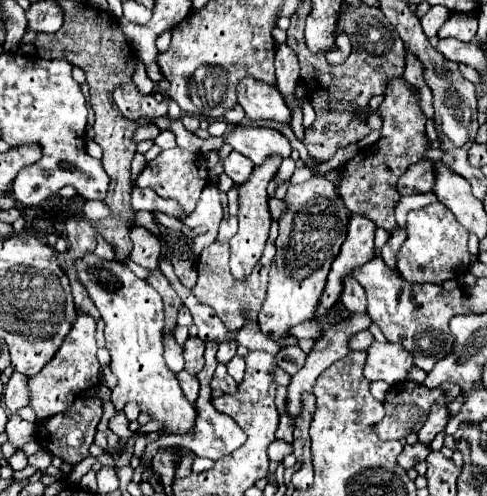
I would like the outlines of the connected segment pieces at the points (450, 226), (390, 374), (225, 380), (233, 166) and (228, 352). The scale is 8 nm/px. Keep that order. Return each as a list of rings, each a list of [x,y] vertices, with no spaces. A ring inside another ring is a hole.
[[[432,203],[424,209],[410,211],[406,215],[408,221],[408,239],[404,241],[398,253],[398,273],[402,279],[422,285],[434,283],[440,285],[446,279],[456,279],[470,267],[470,253],[468,253],[468,231],[454,219],[454,213],[442,203]]]
[[[372,343],[364,365],[364,377],[370,381],[386,381],[390,385],[406,381],[414,367],[414,355],[410,355],[398,343]]]
[[[218,365],[218,367],[216,367],[216,371],[214,371],[214,379],[210,381],[210,385],[212,385],[212,389],[218,389],[218,391],[222,391],[222,393],[230,393],[230,395],[238,389],[236,381],[226,373],[226,367],[224,367],[224,365]],[[220,371],[224,371],[224,373],[220,375]]]
[[[232,151],[224,159],[224,173],[228,173],[234,183],[246,183],[246,179],[250,177],[250,171],[254,171],[254,167],[256,165],[250,163],[250,159],[246,159],[244,155],[238,155],[236,151]]]
[[[222,343],[222,347],[218,347],[216,359],[218,359],[218,363],[228,363],[234,355],[236,355],[236,347],[234,347],[234,343]]]

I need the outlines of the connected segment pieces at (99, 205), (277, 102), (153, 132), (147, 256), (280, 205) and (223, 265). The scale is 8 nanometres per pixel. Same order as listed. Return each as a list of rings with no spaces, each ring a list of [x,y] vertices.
[[[86,201],[84,215],[90,221],[98,221],[98,219],[104,219],[106,215],[110,215],[110,209],[104,205],[104,201]]]
[[[252,77],[238,83],[238,103],[252,121],[268,119],[282,125],[290,123],[290,109],[286,107],[278,89]]]
[[[144,125],[144,127],[140,127],[140,129],[136,131],[134,141],[140,143],[142,139],[156,139],[156,137],[160,135],[160,131],[162,131],[162,129],[158,129],[156,125]]]
[[[132,227],[130,229],[130,239],[132,239],[130,259],[134,263],[142,265],[142,267],[156,269],[158,267],[158,257],[160,257],[158,237],[144,227]]]
[[[270,197],[270,203],[268,203],[268,207],[270,207],[270,215],[272,215],[272,219],[274,221],[278,221],[286,211],[286,201],[282,201],[282,199],[276,199],[276,197]]]
[[[214,241],[196,259],[196,265],[198,265],[198,283],[192,287],[194,297],[200,303],[210,305],[230,331],[238,331],[244,325],[242,311],[246,311],[250,319],[256,319],[256,315],[258,315],[258,311],[262,307],[262,301],[266,297],[266,287],[268,287],[268,271],[270,271],[270,263],[274,259],[274,253],[276,253],[274,243],[268,243],[266,251],[264,251],[262,259],[258,261],[256,269],[252,271],[252,275],[246,281],[236,281],[230,275],[230,269],[228,269],[228,245]]]

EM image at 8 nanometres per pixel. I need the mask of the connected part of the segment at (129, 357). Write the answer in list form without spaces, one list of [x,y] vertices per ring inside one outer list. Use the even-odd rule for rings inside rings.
[[[96,253],[78,259],[74,269],[106,323],[104,337],[112,355],[110,369],[118,377],[118,385],[112,389],[112,405],[116,411],[124,409],[128,401],[136,401],[142,413],[164,425],[164,433],[190,435],[198,413],[194,403],[182,395],[176,375],[166,367],[162,357],[164,303],[158,291],[154,291],[144,279],[138,279],[124,263],[102,259]]]

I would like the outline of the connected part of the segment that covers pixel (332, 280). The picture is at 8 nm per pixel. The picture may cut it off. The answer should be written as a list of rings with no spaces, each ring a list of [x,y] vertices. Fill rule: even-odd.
[[[350,215],[348,237],[342,245],[340,255],[332,263],[326,289],[320,297],[316,319],[322,317],[338,301],[342,291],[342,279],[374,257],[374,233],[376,225],[370,219],[366,219],[364,215]]]

